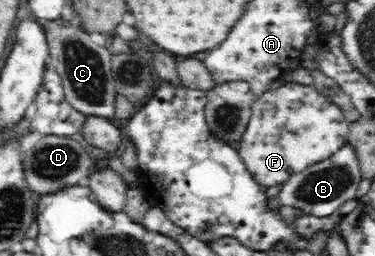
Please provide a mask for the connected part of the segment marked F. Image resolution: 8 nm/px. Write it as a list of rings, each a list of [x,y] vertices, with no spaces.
[[[288,82],[256,97],[238,154],[256,182],[269,188],[325,161],[347,143],[348,136],[349,121],[338,105],[313,85]]]

